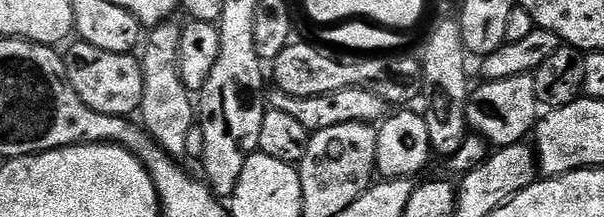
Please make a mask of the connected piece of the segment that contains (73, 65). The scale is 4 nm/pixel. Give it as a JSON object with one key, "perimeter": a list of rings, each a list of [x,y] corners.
{"perimeter":[[[83,40],[76,44],[70,44],[70,49],[63,53],[67,79],[75,87],[75,95],[91,111],[99,111],[99,115],[132,118],[143,103],[144,75],[140,60],[133,53],[99,51],[99,47],[91,47]]]}

